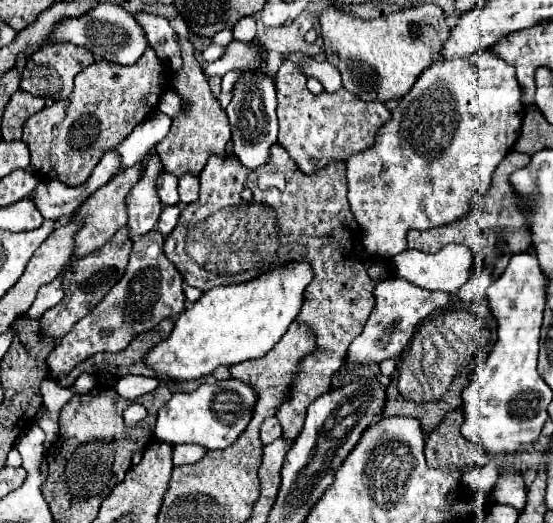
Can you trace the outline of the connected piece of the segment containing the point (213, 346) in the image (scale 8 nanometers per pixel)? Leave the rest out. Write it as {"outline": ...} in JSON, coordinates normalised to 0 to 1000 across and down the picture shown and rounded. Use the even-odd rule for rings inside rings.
{"outline":[[[526,501],[523,509],[476,524],[454,539],[392,547],[367,558],[353,581],[324,600],[309,639],[266,669],[259,696],[309,727],[342,730],[385,715],[400,696],[418,700],[479,681],[541,600],[548,554],[562,532],[566,520],[555,501]]]}

